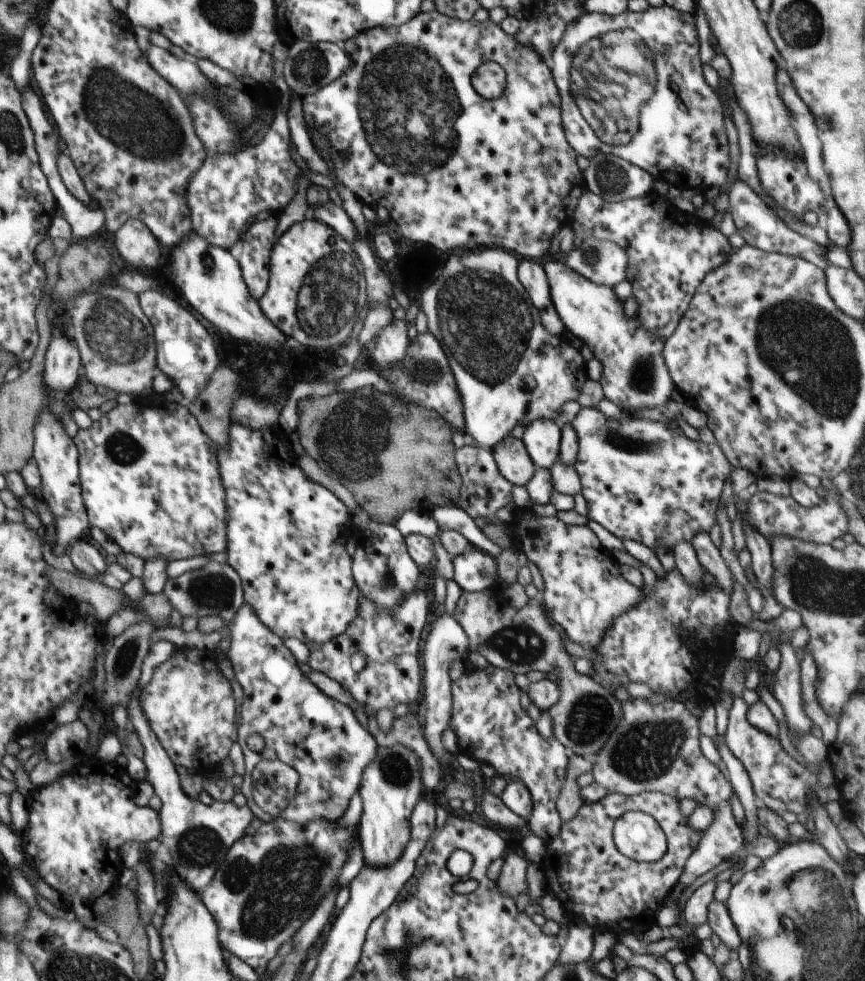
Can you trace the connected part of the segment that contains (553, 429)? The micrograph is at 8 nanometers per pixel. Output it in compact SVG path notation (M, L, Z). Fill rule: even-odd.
M552 419L531 422L521 440L536 468L549 469L559 459L561 427Z

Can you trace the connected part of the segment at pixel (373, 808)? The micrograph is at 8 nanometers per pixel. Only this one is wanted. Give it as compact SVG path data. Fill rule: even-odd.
M403 744L378 747L375 759L364 769L359 786L363 813L356 827L363 861L368 867L389 867L403 855L411 839L410 817L424 792L421 764Z

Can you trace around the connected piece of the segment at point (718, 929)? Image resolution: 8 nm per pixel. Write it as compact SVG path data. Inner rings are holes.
M713 899L708 907L706 923L719 936L722 943L726 943L726 946L736 952L741 943L741 938L736 930L735 923L729 915L726 904Z

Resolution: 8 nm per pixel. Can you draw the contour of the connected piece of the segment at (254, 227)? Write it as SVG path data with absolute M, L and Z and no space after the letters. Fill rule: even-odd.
M272 213L265 220L252 223L235 251L245 285L256 300L266 292L269 283L270 255L279 217Z

